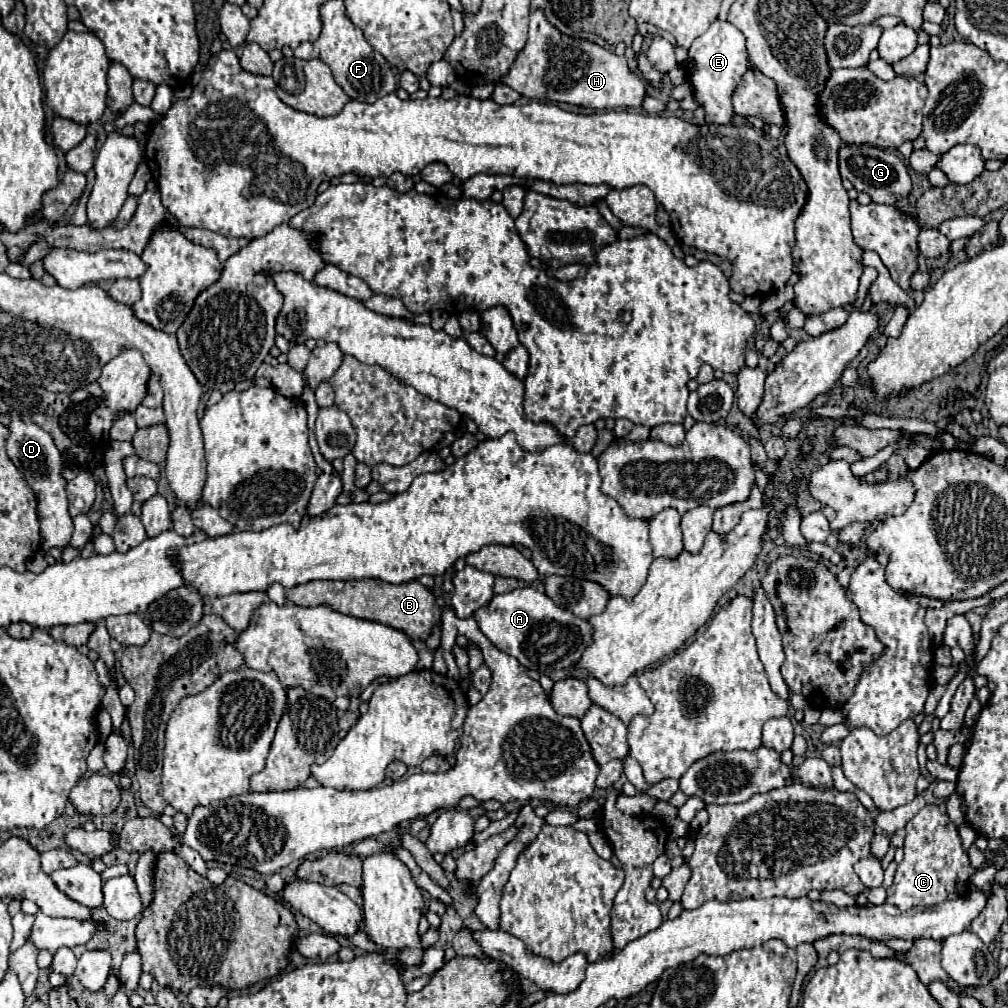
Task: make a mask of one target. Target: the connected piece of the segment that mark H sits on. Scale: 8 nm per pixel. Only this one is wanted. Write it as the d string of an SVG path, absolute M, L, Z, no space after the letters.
M541 8L531 12L527 44L501 82L531 100L567 102L595 110L613 110L623 106L641 108L647 96L645 80L629 70L623 56L617 56L595 42L561 34L553 24L549 24Z

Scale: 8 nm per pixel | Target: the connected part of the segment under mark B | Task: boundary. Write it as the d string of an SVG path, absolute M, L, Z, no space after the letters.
M317 580L307 582L303 586L295 586L291 590L285 590L287 600L291 600L297 606L329 606L341 614L349 614L355 618L375 620L381 624L387 624L391 628L403 630L409 638L427 638L431 634L431 628L439 624L441 610L435 602L435 596L429 588L425 588L421 582L411 580L407 584L387 584L377 580L353 580L353 582L331 582L331 580Z

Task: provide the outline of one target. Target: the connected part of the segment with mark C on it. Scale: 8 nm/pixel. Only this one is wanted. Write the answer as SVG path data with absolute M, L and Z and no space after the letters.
M935 804L925 806L913 820L907 822L905 832L905 856L897 866L891 888L887 890L887 902L901 910L909 910L919 904L931 906L965 894L969 876L975 872L975 868L969 864L969 856L963 850L957 828L949 820L949 816L941 814Z

